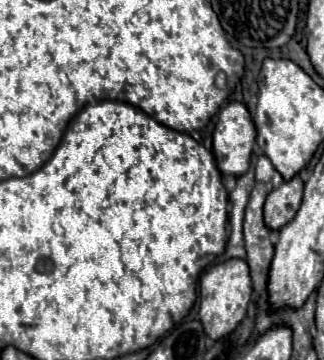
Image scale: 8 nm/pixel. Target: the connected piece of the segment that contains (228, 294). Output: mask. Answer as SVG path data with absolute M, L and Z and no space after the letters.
M233 257L225 263L213 265L203 273L199 281L199 291L201 291L201 309L199 309L201 323L205 327L205 333L209 333L213 341L217 341L225 337L225 333L231 333L247 313L247 305L253 291L247 261Z

